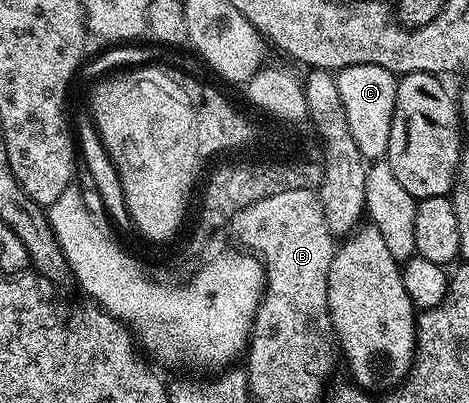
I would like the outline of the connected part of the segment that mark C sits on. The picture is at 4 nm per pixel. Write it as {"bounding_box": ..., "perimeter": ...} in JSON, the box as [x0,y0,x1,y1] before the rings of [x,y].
{"bounding_box":[337,65,398,163],"perimeter":[[[349,65],[346,69],[337,70],[340,100],[344,103],[344,115],[348,115],[348,131],[360,147],[360,155],[367,162],[373,163],[385,158],[388,151],[388,131],[392,131],[392,111],[396,107],[396,87],[398,77],[379,65]]]}

